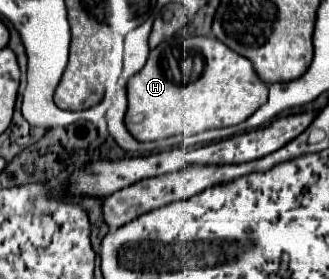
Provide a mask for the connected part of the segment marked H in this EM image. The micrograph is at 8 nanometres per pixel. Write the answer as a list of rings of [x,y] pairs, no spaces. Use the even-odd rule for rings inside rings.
[[[171,37],[157,45],[145,63],[145,67],[135,73],[127,83],[129,109],[125,115],[125,125],[137,141],[161,141],[165,137],[190,137],[205,129],[237,125],[249,115],[253,115],[269,97],[269,87],[259,79],[253,63],[239,53],[231,51],[215,37]]]

